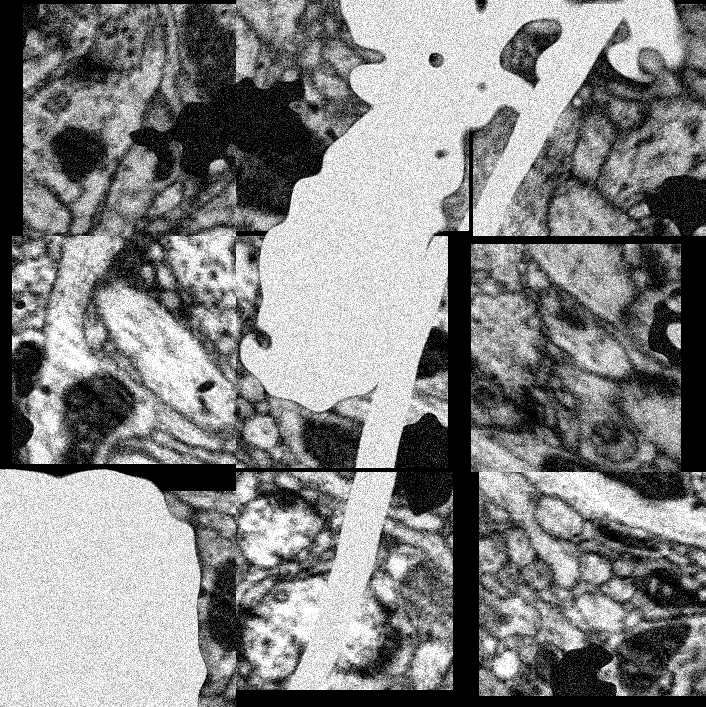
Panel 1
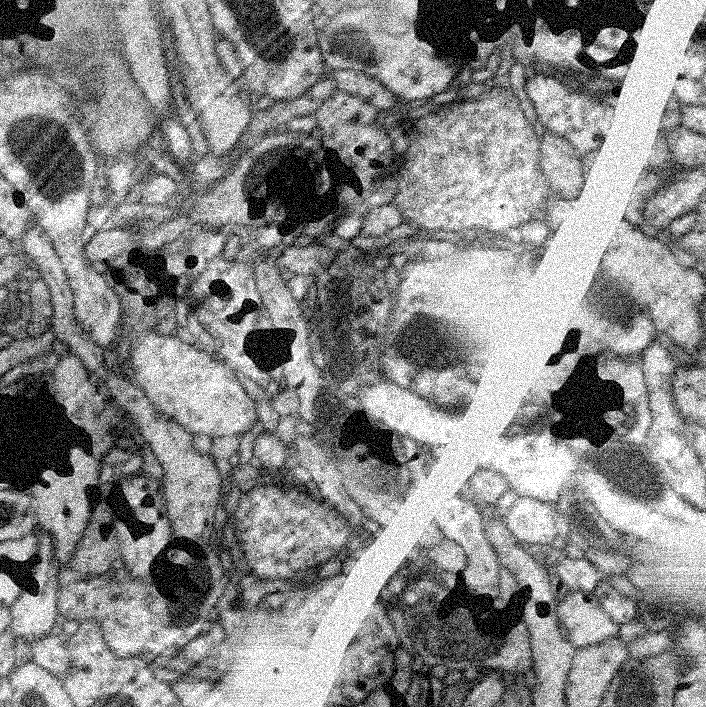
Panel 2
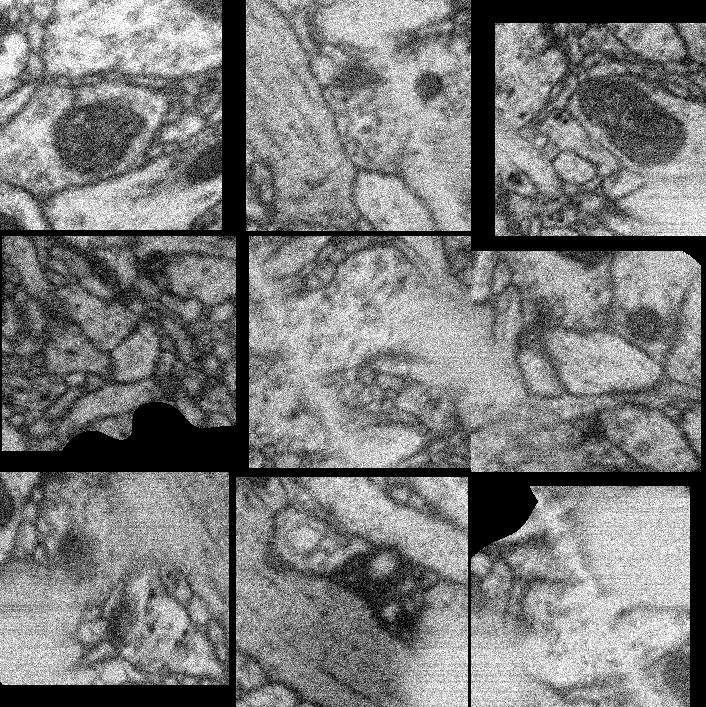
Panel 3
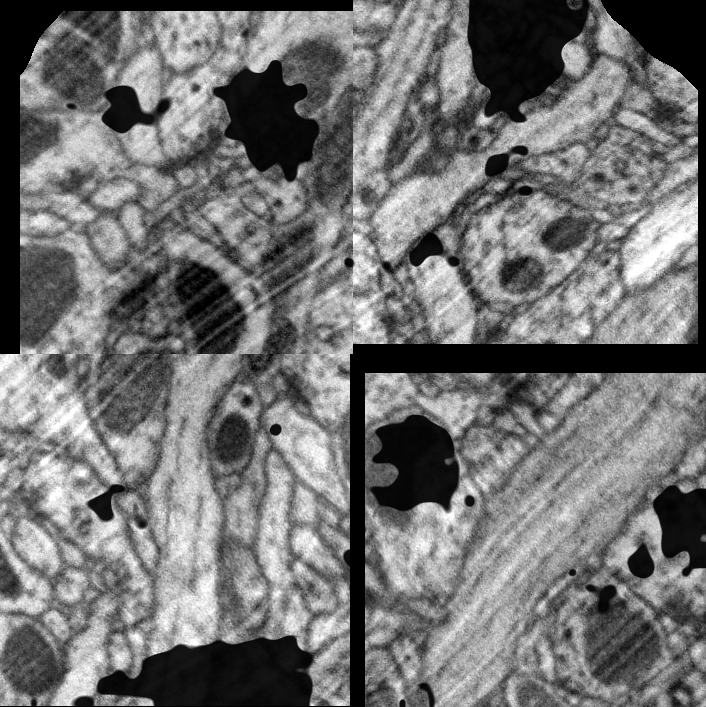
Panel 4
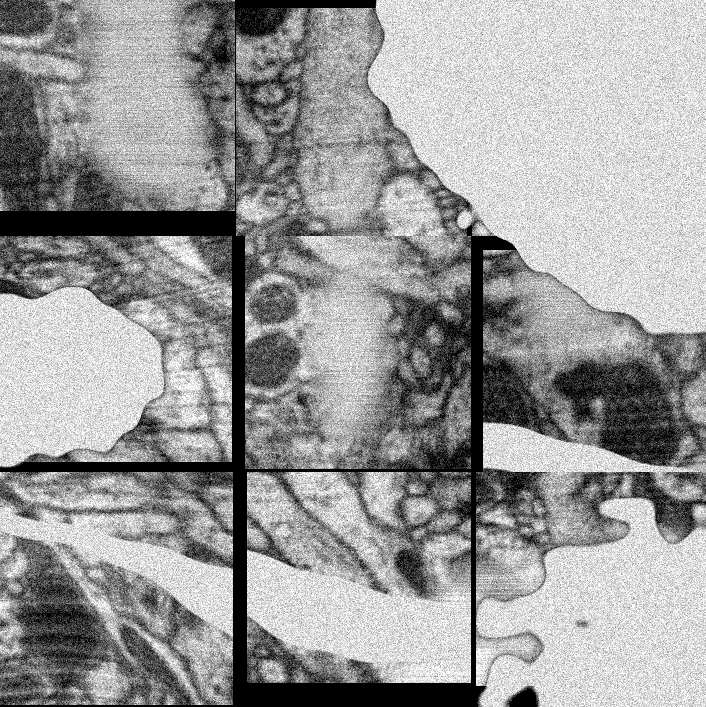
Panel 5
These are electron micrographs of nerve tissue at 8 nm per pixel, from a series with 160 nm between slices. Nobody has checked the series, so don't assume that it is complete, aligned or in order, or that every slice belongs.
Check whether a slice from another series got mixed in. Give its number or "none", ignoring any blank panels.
none

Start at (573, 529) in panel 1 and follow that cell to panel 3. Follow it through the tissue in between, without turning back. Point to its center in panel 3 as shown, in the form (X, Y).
(570, 167)

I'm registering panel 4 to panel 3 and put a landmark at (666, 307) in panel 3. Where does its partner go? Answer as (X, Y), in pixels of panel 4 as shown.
(72, 71)

